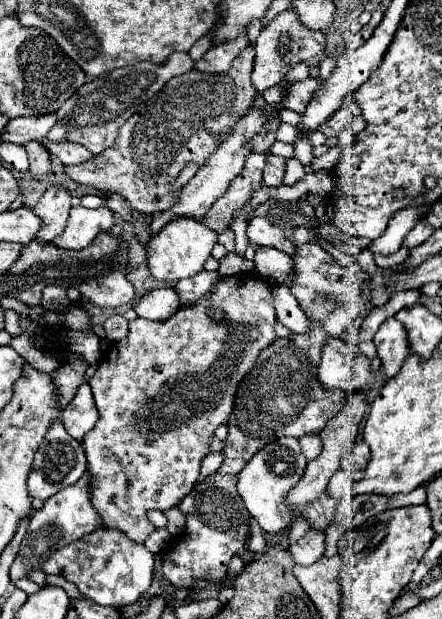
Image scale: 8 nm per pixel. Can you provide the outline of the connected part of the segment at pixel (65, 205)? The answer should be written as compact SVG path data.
M59 184L49 186L33 210L43 220L37 240L51 242L65 228L65 222L67 222L69 210L71 210L71 194Z

